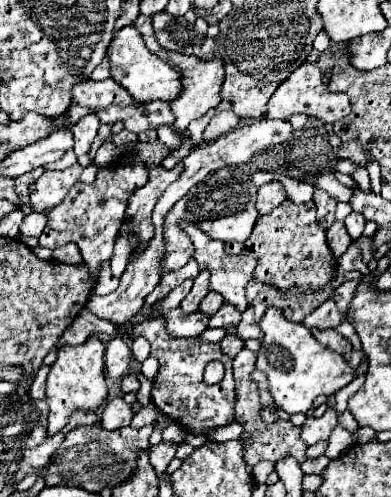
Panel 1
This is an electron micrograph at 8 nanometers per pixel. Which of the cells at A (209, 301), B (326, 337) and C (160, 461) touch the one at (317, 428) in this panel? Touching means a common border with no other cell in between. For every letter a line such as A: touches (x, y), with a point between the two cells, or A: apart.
A: apart
B: apart
C: apart

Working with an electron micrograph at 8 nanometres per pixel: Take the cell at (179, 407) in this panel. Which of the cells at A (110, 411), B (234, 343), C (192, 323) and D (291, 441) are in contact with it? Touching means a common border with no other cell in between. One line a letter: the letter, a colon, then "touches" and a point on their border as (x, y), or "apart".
A: apart
B: touches (223, 353)
C: touches (170, 334)
D: touches (235, 389)

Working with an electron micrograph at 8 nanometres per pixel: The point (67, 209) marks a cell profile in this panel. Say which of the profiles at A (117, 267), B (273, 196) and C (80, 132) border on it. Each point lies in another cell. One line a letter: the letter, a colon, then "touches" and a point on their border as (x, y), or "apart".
A: touches (113, 247)
B: apart
C: apart

